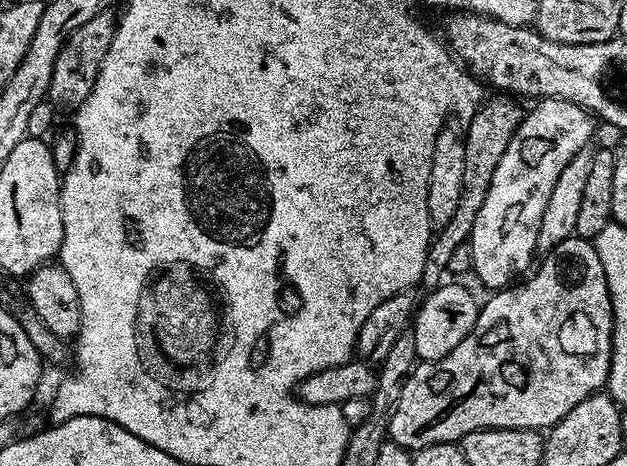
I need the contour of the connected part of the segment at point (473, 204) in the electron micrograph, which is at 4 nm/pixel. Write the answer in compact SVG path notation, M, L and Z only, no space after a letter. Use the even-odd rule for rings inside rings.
M493 95L490 99L482 100L478 110L472 117L468 118L467 125L469 130L464 130L465 154L463 155L463 195L459 195L459 207L455 207L455 215L451 215L451 220L436 234L437 238L428 242L425 251L425 266L419 274L420 284L426 285L426 290L432 291L442 284L445 268L453 261L453 256L462 249L468 242L470 235L475 227L475 215L479 215L479 207L483 207L483 199L487 199L487 191L491 187L491 178L495 176L495 167L499 167L499 159L503 159L503 151L507 151L507 143L511 143L511 139L515 135L515 131L521 125L521 120L526 115L526 110L521 109L522 102L514 99L509 95Z

